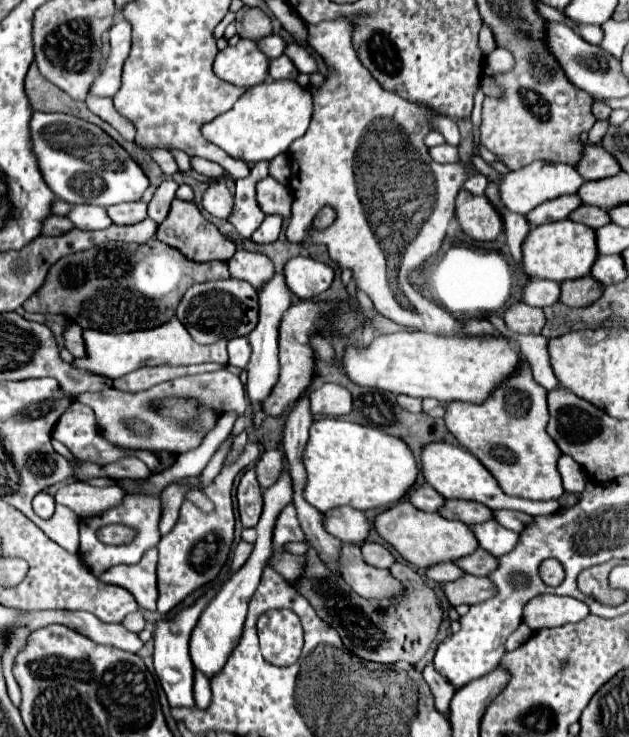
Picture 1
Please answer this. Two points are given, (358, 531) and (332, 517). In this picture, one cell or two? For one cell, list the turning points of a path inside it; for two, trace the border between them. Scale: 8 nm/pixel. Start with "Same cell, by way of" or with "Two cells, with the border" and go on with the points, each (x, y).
Same cell, by way of (342, 534)

